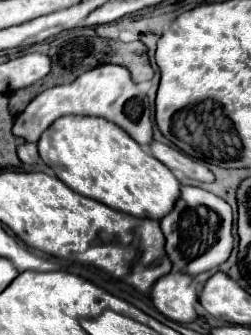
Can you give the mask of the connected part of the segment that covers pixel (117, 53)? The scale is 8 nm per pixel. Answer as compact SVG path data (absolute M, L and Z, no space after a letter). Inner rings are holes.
M77 37L61 47L53 47L49 51L49 57L53 61L53 71L49 75L49 81L53 81L53 85L59 83L71 83L75 81L83 71L89 71L97 65L103 63L115 63L115 65L123 65L131 71L131 77L135 83L141 81L149 81L153 77L153 67L149 63L147 57L147 47L141 41L133 41L133 43L121 43L121 41L113 41L113 39L101 39L101 37Z

